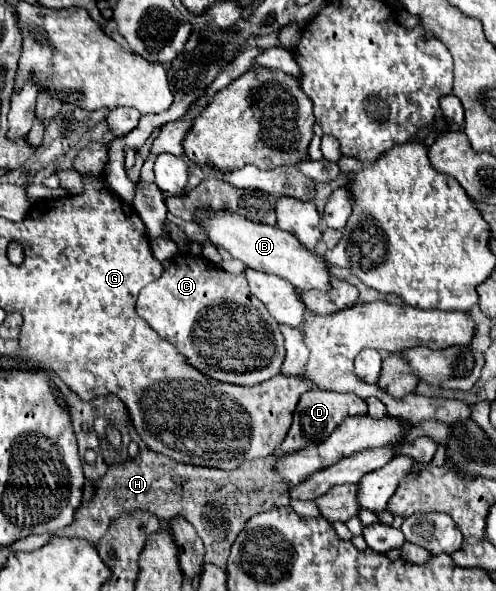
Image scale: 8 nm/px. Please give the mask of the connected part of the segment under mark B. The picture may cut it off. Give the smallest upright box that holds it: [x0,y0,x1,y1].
[194,210,328,290]

